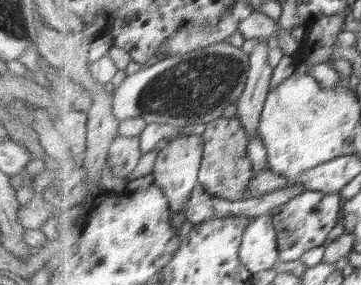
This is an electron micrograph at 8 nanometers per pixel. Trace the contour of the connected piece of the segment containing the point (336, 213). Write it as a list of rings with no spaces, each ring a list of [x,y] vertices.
[[[305,191],[290,200],[278,214],[274,215],[274,225],[280,239],[281,260],[296,261],[311,249],[324,245],[332,229],[342,223],[345,200],[341,193]]]

